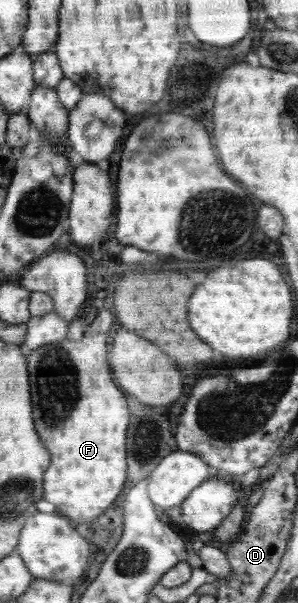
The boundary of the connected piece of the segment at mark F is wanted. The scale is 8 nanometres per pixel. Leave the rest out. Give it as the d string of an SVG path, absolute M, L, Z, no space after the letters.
M104 310L86 327L81 340L64 338L44 344L26 358L32 404L36 406L32 408L34 428L38 436L44 436L44 448L52 456L52 462L44 472L44 500L52 502L56 512L72 520L94 520L100 512L104 514L126 482L126 428L130 414L126 398L114 384L106 362L106 332L112 324L114 316Z

